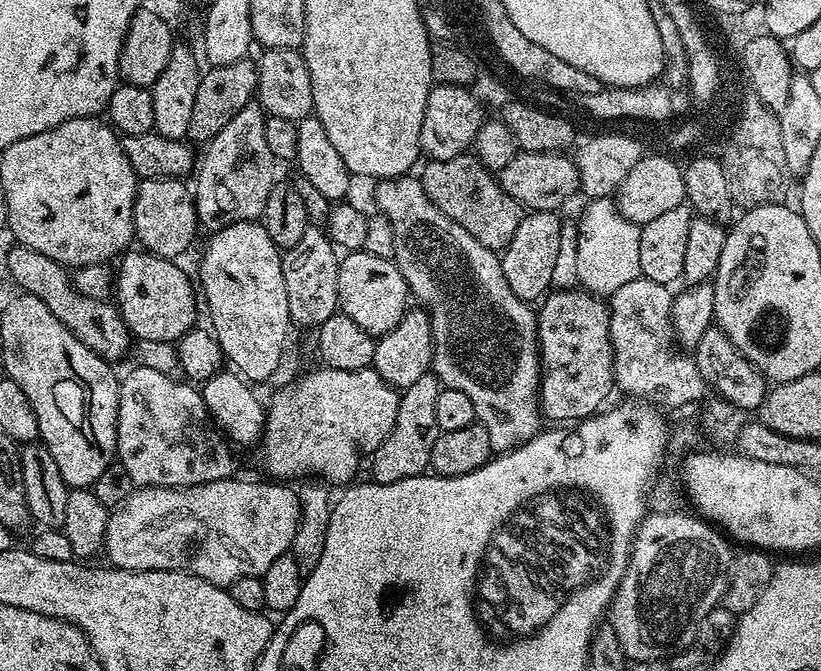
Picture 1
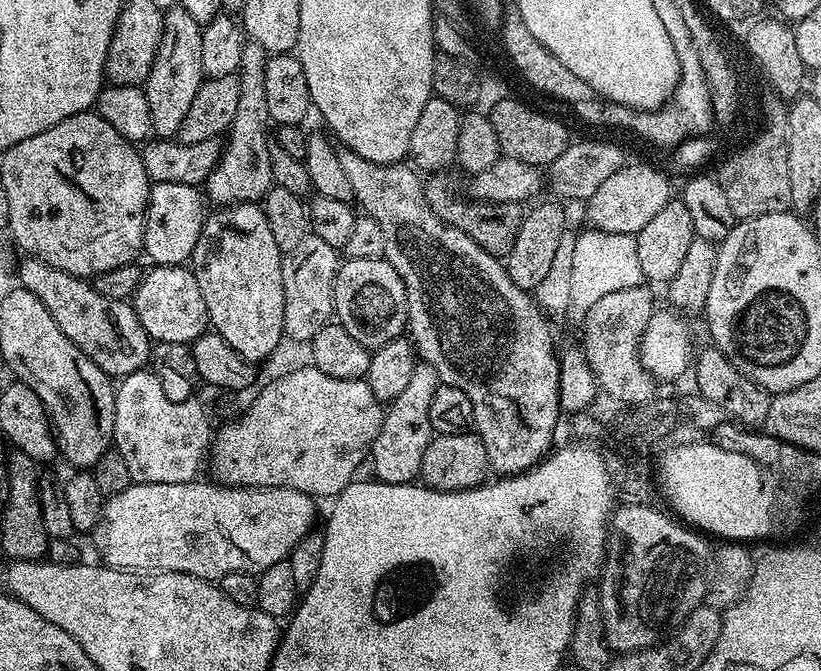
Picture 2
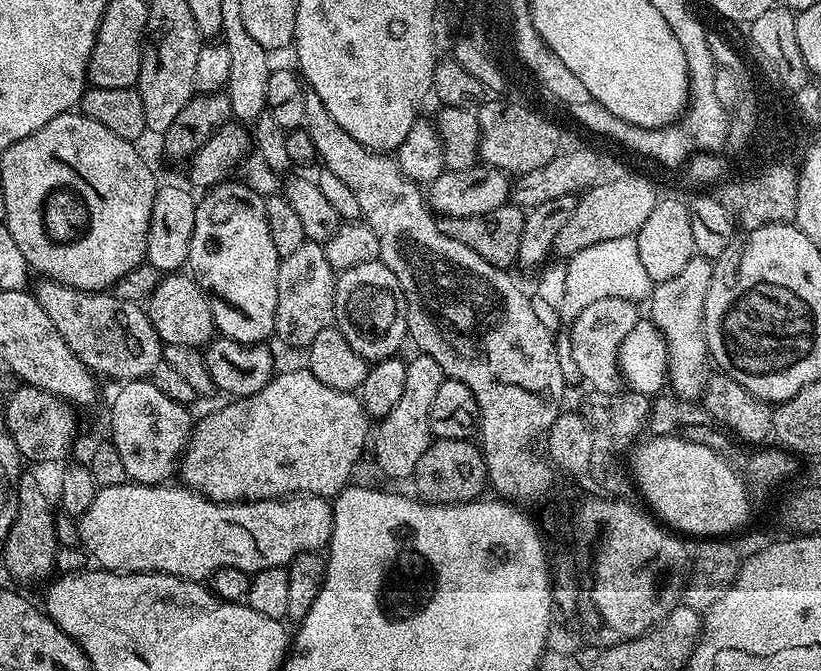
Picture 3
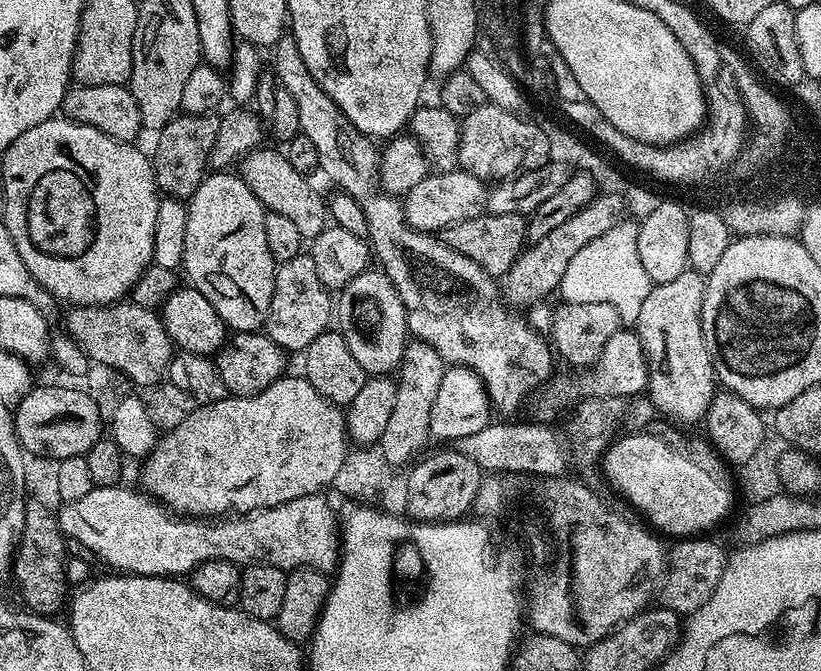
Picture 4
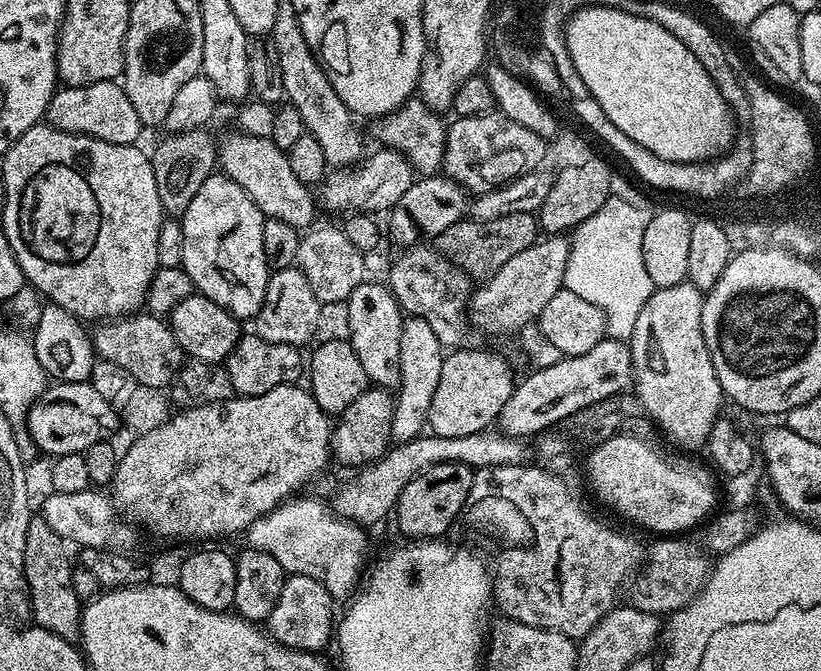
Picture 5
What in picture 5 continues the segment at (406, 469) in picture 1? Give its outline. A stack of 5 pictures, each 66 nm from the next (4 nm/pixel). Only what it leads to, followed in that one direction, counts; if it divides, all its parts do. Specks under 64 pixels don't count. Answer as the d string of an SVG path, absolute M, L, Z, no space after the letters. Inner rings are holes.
M417 316L405 319L400 347L400 386L394 392L392 439L395 443L410 442L425 431L430 402L434 398L434 390L438 390L438 377L442 375L445 355L444 345L434 330L430 330L428 322Z

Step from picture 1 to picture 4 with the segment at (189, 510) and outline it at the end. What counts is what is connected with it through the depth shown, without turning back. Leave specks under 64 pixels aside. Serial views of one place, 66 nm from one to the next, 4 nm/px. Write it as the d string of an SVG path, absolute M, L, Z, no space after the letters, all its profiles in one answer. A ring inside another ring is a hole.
M93 487L85 497L61 503L56 512L56 520L65 537L78 538L97 561L105 560L109 569L119 570L133 576L169 576L180 578L190 574L202 562L222 558L241 566L262 563L278 566L284 571L294 568L316 568L325 574L331 573L339 563L342 538L339 531L338 516L323 495L306 495L291 499L276 507L260 508L258 511L240 515L228 514L223 518L185 518L173 515L159 500L135 487L124 488Z

